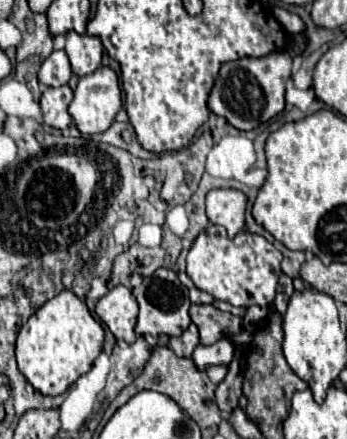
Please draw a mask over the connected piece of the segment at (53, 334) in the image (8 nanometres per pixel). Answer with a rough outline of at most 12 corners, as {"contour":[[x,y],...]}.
{"contour":[[62,290],[20,328],[16,360],[58,396],[102,352],[102,324]]}

